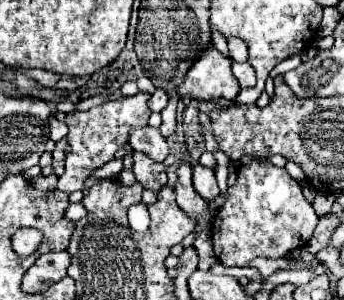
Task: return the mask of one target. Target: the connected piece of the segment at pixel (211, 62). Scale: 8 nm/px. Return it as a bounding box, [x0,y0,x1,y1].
[179,47,239,101]

